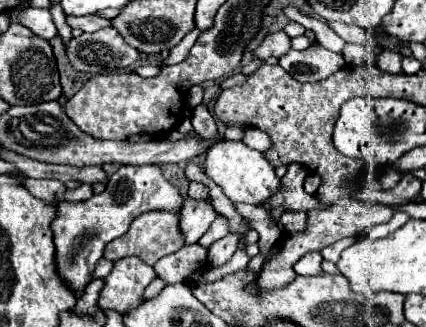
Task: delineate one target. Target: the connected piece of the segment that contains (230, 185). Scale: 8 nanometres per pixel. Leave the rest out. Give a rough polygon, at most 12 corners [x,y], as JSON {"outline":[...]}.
{"outline":[[216,141],[204,173],[230,201],[260,205],[280,187],[264,153]]}

